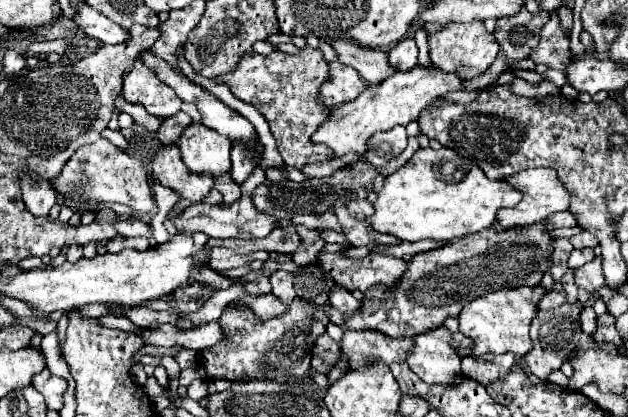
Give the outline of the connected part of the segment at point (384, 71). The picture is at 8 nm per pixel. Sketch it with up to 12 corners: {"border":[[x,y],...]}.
{"border":[[346,40],[332,46],[346,66],[368,84],[380,84],[396,72],[388,52],[360,48]]}

